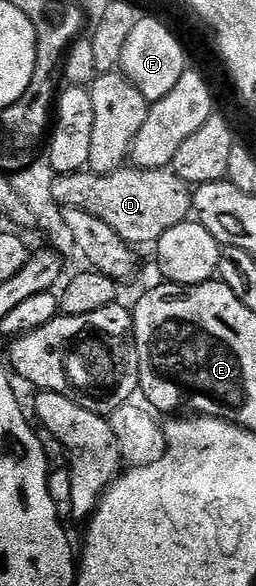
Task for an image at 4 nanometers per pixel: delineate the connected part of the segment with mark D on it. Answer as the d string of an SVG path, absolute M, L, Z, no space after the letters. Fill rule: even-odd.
M120 168L108 174L94 172L61 174L50 179L51 198L56 206L83 209L109 224L110 228L135 248L142 242L158 243L169 228L188 221L193 214L193 190L170 169L140 170Z

